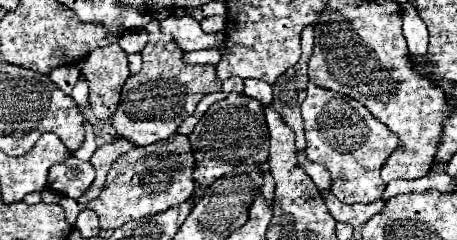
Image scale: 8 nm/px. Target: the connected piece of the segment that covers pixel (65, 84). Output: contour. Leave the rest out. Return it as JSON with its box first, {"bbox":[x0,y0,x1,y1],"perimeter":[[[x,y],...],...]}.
{"bbox":[50,67,78,93],"perimeter":[[[58,67],[50,73],[50,81],[62,89],[64,93],[70,93],[72,87],[76,85],[78,81],[78,69],[76,67]]]}

